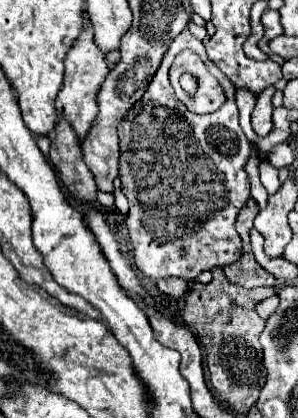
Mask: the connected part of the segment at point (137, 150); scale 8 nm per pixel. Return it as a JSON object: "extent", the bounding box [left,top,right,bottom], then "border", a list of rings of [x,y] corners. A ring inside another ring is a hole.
{"extent":[119,30,249,282],"border":[[[183,30],[183,34],[179,34],[175,42],[171,42],[171,50],[167,50],[167,54],[163,56],[163,62],[143,96],[143,102],[149,108],[143,106],[139,110],[129,110],[129,114],[125,114],[119,124],[119,146],[121,146],[119,180],[121,180],[121,190],[129,200],[127,226],[129,226],[131,246],[133,246],[133,260],[135,266],[151,280],[177,274],[187,282],[195,282],[195,278],[203,270],[211,270],[215,266],[223,268],[235,262],[241,252],[241,238],[235,230],[235,218],[249,198],[249,180],[243,170],[249,156],[249,140],[239,126],[235,88],[207,58],[203,42],[193,38],[189,30]],[[185,48],[197,52],[199,58],[203,58],[203,64],[217,77],[217,82],[223,86],[223,92],[227,94],[223,106],[211,114],[199,116],[189,112],[183,104],[179,104],[169,84],[167,72],[173,64],[173,58]]]}

